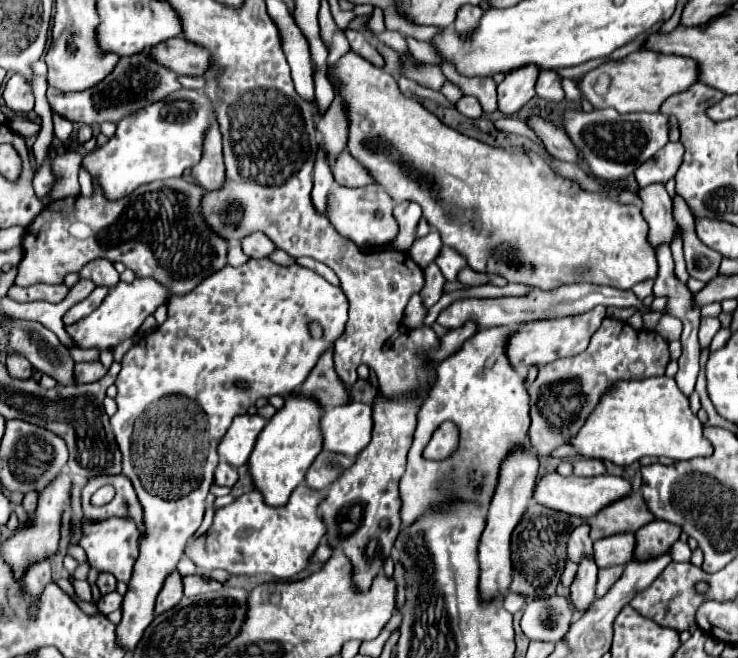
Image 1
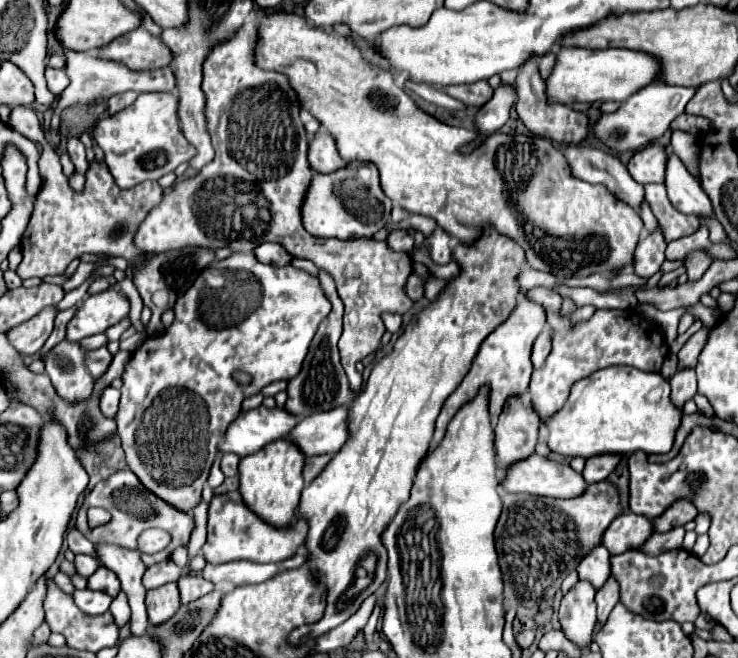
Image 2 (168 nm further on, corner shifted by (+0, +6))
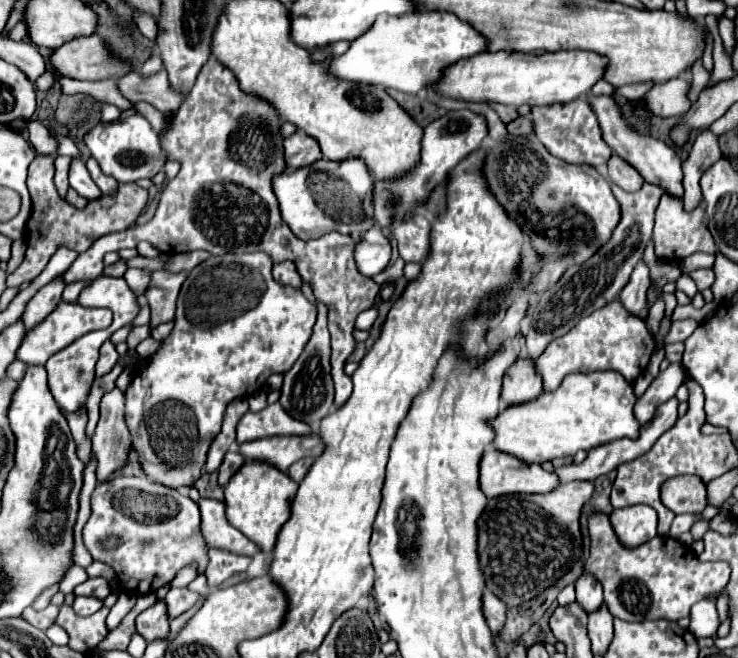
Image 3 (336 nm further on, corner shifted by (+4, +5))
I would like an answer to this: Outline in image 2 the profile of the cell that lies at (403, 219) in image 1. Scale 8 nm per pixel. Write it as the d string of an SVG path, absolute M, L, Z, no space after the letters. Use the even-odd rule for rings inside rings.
M393 231L385 243L393 251L405 251L407 253L409 249L413 249L413 239L409 237L407 231Z

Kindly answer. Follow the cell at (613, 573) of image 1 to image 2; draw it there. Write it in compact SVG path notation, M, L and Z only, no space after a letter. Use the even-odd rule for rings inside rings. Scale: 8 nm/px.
M609 577L607 583L603 585L603 589L597 591L595 603L597 603L597 621L601 625L605 625L611 609L619 603L619 583L613 577Z

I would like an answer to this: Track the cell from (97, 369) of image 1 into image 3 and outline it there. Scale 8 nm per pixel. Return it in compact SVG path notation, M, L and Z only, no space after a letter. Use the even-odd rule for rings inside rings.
M107 340L101 346L101 354L99 354L99 362L97 362L97 376L107 374L117 364L117 358L119 358L119 354L115 352L115 346Z

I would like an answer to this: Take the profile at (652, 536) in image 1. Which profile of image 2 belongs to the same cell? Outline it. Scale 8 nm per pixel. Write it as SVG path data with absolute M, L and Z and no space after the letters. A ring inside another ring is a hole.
M679 499L661 517L657 517L653 521L655 523L655 531L665 533L667 529L673 529L675 525L685 525L687 521L693 521L697 517L697 513L699 511L695 511L695 505L691 505L691 501Z

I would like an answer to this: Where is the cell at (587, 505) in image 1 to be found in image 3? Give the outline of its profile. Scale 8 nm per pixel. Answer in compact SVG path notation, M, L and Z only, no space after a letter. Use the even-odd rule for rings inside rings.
M489 448L483 454L479 474L481 474L481 478L479 478L481 490L487 494L487 498L495 498L501 494L547 494L561 484L555 470L547 472L539 464L527 464L527 462L515 458L513 454L505 454L497 448Z

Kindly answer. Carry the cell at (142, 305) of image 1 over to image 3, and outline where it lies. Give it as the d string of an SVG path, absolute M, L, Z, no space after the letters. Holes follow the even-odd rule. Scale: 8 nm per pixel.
M59 302L59 306L49 314L47 322L41 322L31 330L31 334L25 334L23 344L19 348L17 358L23 360L25 364L45 364L51 354L67 348L75 338L81 338L83 334L91 330L101 330L111 324L111 310L107 308L85 308L81 304L71 304L71 302Z

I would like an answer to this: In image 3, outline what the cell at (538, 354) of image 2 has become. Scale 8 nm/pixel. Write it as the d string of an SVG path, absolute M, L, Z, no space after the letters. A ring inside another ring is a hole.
M611 184L611 190L623 206L623 220L615 228L611 242L607 242L603 250L599 250L599 254L589 258L589 262L583 262L583 266L569 266L561 280L541 296L539 306L535 308L533 318L529 322L529 332L525 336L529 360L539 358L539 354L547 348L551 340L567 334L581 318L615 300L623 286L629 282L635 264L643 258L643 250L653 234L655 206L659 204L663 190L651 184L643 184L643 188L633 194L621 190L617 184Z

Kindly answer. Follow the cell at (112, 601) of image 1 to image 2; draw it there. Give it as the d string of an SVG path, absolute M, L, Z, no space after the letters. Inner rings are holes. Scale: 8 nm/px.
M83 589L83 591L75 591L73 593L73 601L87 615L101 615L101 613L105 613L109 609L113 599L107 593L103 593L103 591Z

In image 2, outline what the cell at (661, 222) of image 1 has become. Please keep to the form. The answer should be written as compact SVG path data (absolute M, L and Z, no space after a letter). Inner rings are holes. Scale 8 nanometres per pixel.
M661 229L639 241L635 249L635 265L633 265L635 275L649 279L653 273L657 273L665 261L665 247L667 245Z

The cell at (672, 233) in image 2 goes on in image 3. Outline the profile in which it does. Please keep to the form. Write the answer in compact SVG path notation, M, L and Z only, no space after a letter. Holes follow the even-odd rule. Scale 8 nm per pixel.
M669 194L661 196L661 202L655 210L653 242L655 242L655 254L663 260L683 260L685 256L693 252L715 252L715 242L711 232L703 224L703 208L697 206L691 214L683 210L683 202L679 198L671 198Z

